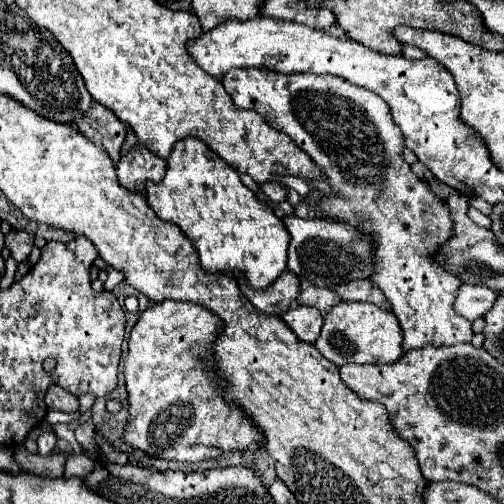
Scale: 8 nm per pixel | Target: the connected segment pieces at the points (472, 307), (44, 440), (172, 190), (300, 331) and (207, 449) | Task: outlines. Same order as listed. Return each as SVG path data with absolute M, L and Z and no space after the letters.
M463 284L453 308L455 308L457 314L461 314L463 318L473 322L475 318L485 316L485 312L493 306L495 298L497 298L497 292L491 290L491 288Z
M41 432L41 436L37 438L37 444L39 444L39 454L49 456L57 446L57 436L53 432Z
M197 138L179 140L167 160L167 174L159 184L147 182L145 198L161 218L177 224L199 254L207 272L241 274L249 288L265 290L287 266L289 234L273 210L243 186L239 174Z
M293 306L281 318L303 342L315 342L323 326L323 316L313 306Z
M165 300L151 304L137 320L129 338L129 354L125 358L125 386L129 402L129 418L123 430L123 442L135 450L145 452L151 458L177 460L177 462L203 462L219 458L225 452L257 452L263 446L263 436L251 424L239 408L227 406L221 398L221 386L213 378L211 370L211 342L221 330L217 320L207 308L193 302Z

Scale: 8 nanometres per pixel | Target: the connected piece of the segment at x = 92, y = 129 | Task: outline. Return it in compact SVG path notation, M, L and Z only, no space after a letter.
M93 102L93 112L89 112L89 116L85 116L85 120L77 120L77 128L79 132L105 148L105 152L109 154L109 158L119 164L121 160L121 146L125 142L125 124L121 120L117 120L117 116L113 116L113 112L109 112L105 106Z

